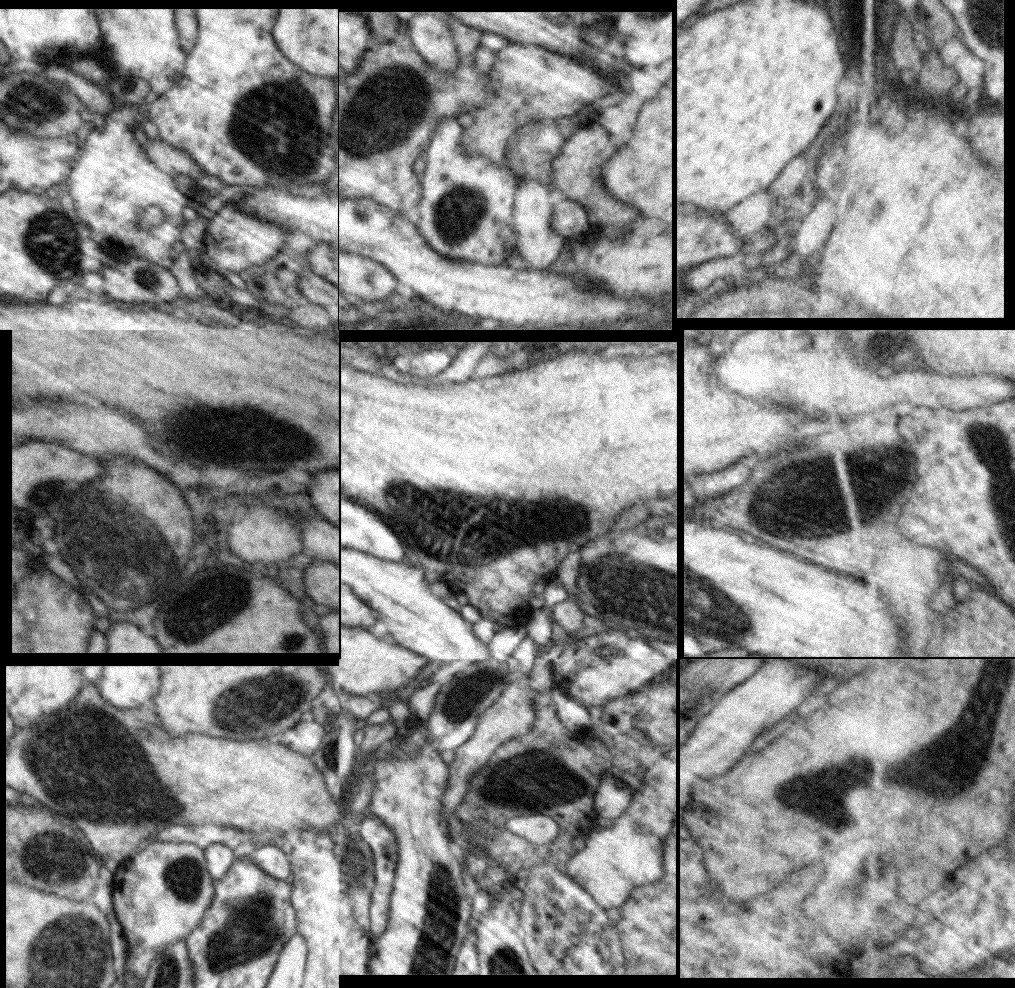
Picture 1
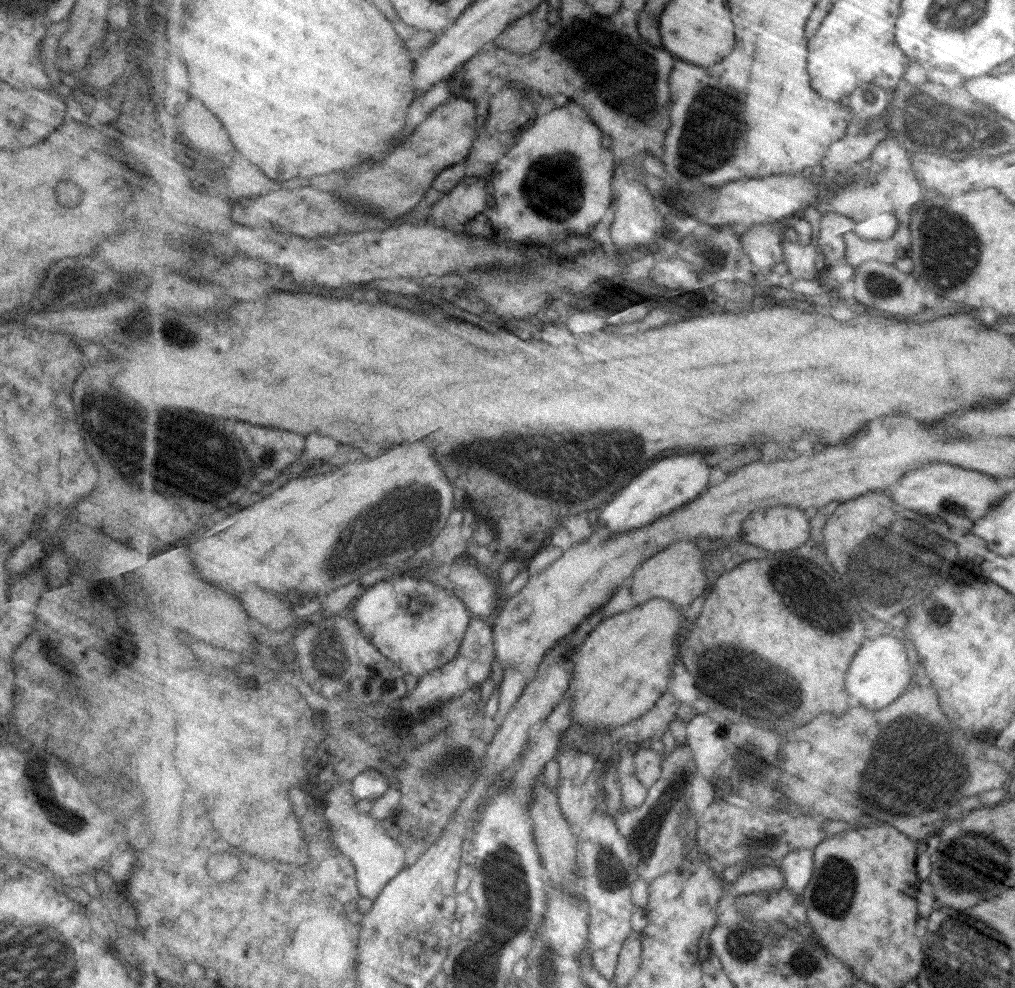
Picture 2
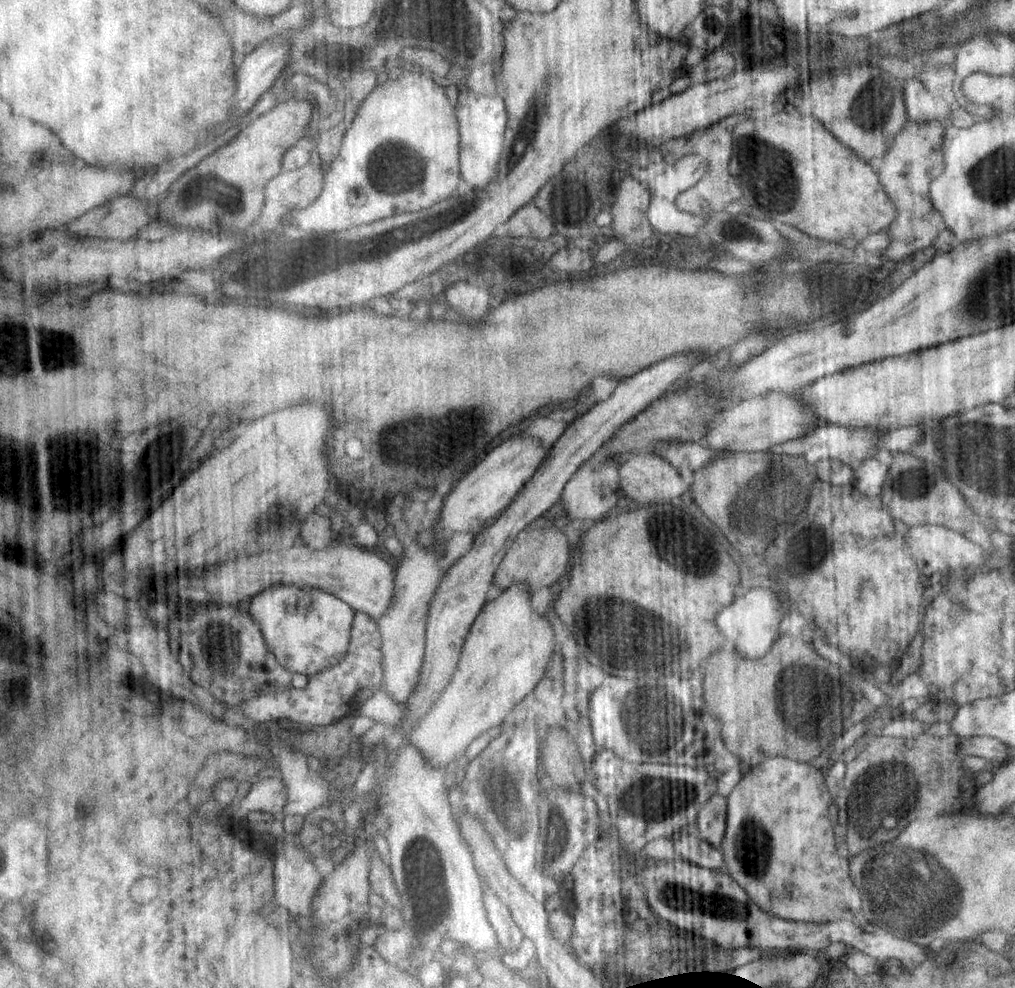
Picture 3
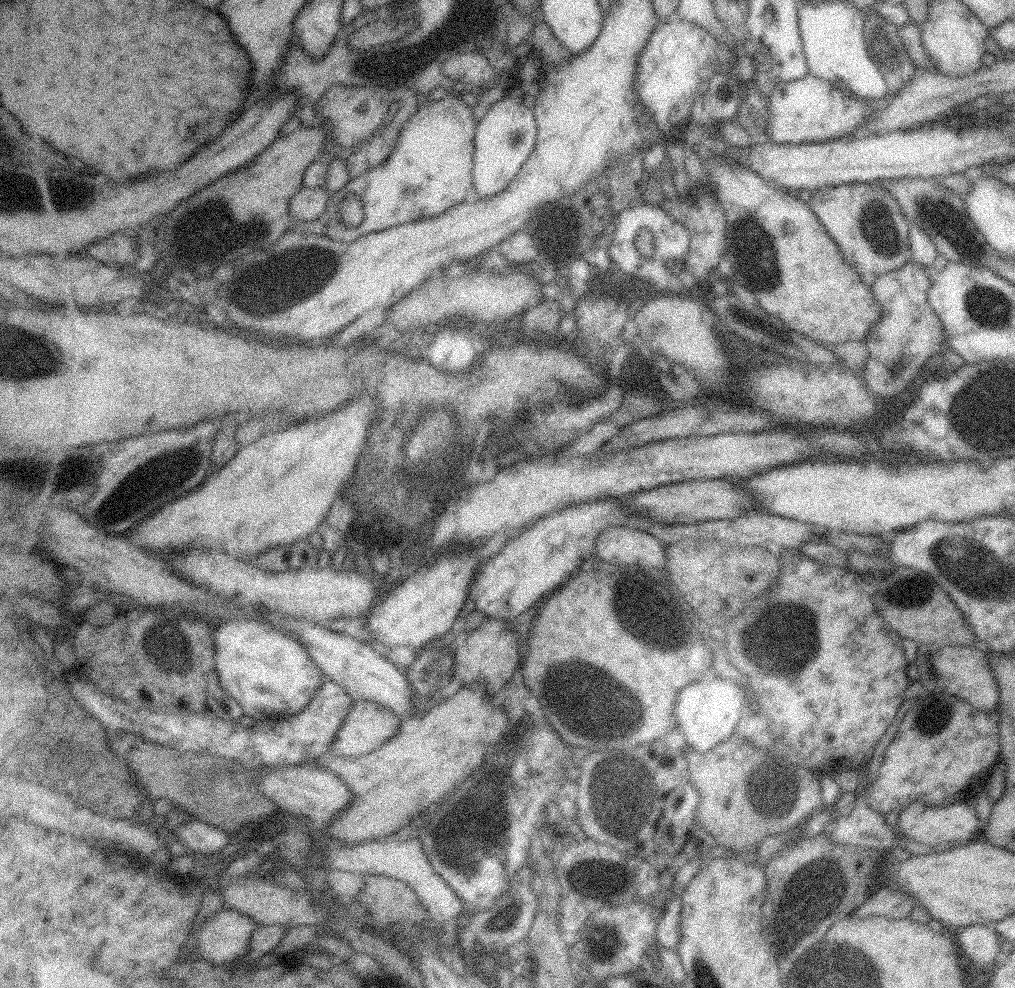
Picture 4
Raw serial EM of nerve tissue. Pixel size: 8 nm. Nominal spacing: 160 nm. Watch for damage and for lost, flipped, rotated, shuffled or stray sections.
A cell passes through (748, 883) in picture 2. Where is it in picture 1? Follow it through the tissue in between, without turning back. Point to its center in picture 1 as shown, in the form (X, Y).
(235, 945)

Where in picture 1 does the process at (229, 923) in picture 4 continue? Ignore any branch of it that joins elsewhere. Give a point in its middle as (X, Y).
(613, 858)

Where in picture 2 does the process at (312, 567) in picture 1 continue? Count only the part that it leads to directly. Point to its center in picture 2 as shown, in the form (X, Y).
(677, 574)

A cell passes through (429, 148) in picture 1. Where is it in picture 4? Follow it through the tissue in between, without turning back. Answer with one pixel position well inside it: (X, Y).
(430, 172)

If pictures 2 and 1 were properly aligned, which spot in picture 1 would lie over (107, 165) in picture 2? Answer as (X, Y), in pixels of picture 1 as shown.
(901, 197)

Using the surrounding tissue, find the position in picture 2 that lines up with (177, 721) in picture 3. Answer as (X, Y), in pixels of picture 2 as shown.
(277, 702)

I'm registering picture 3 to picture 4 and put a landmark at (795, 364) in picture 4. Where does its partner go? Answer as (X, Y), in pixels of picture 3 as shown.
(806, 276)

